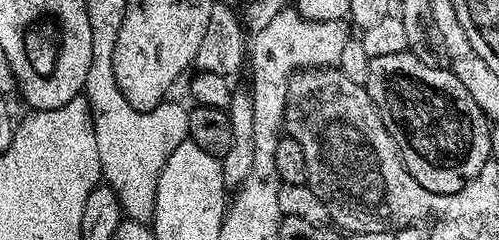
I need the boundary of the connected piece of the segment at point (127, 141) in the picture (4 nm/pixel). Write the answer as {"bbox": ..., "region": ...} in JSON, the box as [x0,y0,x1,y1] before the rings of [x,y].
{"bbox":[82,18,188,223],"region":[[[116,18],[116,26],[112,22],[104,24],[90,24],[90,40],[92,41],[92,55],[90,56],[90,72],[86,72],[86,84],[82,91],[87,98],[92,113],[94,136],[96,137],[96,151],[100,161],[100,172],[103,181],[115,188],[120,200],[121,209],[125,215],[139,222],[151,223],[152,213],[156,207],[156,193],[158,192],[158,176],[174,148],[188,138],[188,110],[180,107],[173,100],[165,100],[155,110],[135,110],[122,96],[114,78],[114,46],[122,28],[124,18]]]}

